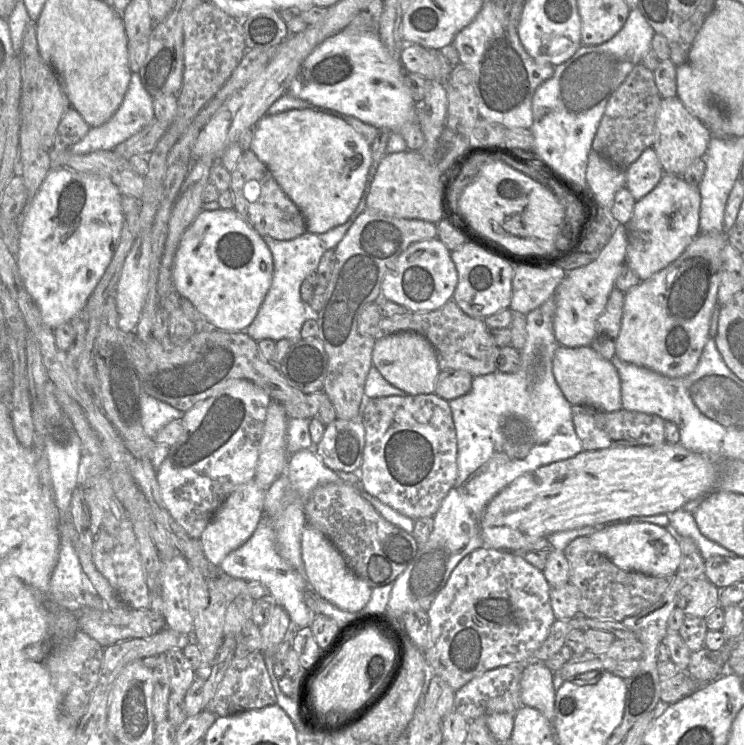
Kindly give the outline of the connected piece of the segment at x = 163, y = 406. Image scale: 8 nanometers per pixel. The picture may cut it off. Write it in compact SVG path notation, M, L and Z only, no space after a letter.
M142 392L139 400L141 425L144 433L154 438L159 430L172 420L183 417L184 412L170 404Z

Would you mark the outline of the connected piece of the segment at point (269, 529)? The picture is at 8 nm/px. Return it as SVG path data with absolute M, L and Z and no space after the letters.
M265 515L252 536L239 548L229 553L219 569L230 577L258 581L265 585L272 602L288 613L292 624L296 627L309 627L314 620L316 615L304 602L307 581L303 574L295 570L279 555L272 523Z

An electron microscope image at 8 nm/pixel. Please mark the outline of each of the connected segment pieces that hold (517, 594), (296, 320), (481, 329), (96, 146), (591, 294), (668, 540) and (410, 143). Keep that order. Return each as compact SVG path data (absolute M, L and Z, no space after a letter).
M481 547L467 554L452 571L427 611L430 639L425 654L433 675L440 676L456 692L488 670L507 665L524 665L543 644L556 621L550 590L551 586L543 571L513 552Z
M365 186L359 204L349 219L339 226L320 234L309 232L291 240L278 240L270 236L262 236L266 245L270 249L273 257L274 272L269 291L257 313L253 322L246 329L246 333L255 341L271 339L278 341L288 339L298 342L301 339L301 328L307 318L305 303L300 297L300 286L305 278L312 272L315 272L321 257L328 250L334 250L343 239L348 229L358 218L358 216L367 209L366 199L371 186Z
M449 300L440 309L429 312L409 312L401 317L382 318L374 335L375 340L404 331L424 336L434 347L440 371L463 370L473 377L497 371L499 347L490 337L483 320L465 314L455 301Z
M138 72L131 74L130 84L124 100L115 114L103 125L90 127L89 132L70 150L74 154L84 155L96 151L110 151L128 140L154 120L154 103L144 88Z
M617 224L608 242L599 250L594 260L585 266L566 273L554 294L556 311L553 320L555 338L567 348L590 346L598 317L604 311L615 281L626 264L627 226Z
M617 521L617 522L613 522L612 524L607 524L604 526L587 526L587 527L603 527L601 530L589 536L590 542L596 551L598 551L599 553L601 553L602 555L610 559L621 570L636 571L636 572L641 572L651 576L669 576L669 575L675 574L675 572L679 567L680 560L681 560L681 549L680 549L679 542L675 537L675 534L671 531L670 528L665 528L649 522L632 522L632 521L631 522Z
M341 31L324 40L304 60L288 93L311 104L355 117L380 130L399 133L410 151L419 151L424 135L416 120L416 102L405 83L406 71L377 33Z

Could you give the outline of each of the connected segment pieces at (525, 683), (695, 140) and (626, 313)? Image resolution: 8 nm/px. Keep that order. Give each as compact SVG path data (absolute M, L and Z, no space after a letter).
M531 662L523 666L520 681L522 705L540 711L551 723L555 713L553 671L544 662Z
M677 96L661 99L652 148L665 174L681 176L694 160L704 158L711 138L712 133L709 128L691 114Z
M699 232L676 260L625 292L621 328L615 350L619 359L671 378L685 377L695 370L709 338L713 310L718 304L722 250L727 242L724 232Z

